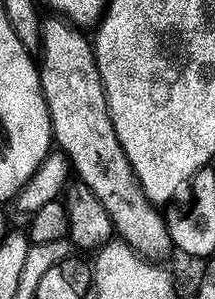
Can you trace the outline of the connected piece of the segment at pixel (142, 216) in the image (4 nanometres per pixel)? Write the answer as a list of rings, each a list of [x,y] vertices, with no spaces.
[[[48,16],[42,21],[40,47],[42,58],[39,57],[38,67],[42,95],[49,112],[51,137],[55,145],[69,159],[75,177],[86,185],[106,208],[115,235],[121,241],[128,243],[143,258],[161,261],[162,257],[172,250],[169,225],[165,217],[160,216],[157,211],[159,209],[148,201],[116,136],[111,114],[108,112],[107,94],[104,92],[103,81],[100,80],[99,68],[95,64],[93,43],[87,35],[85,37],[83,34],[85,33],[79,27],[60,16]]]

